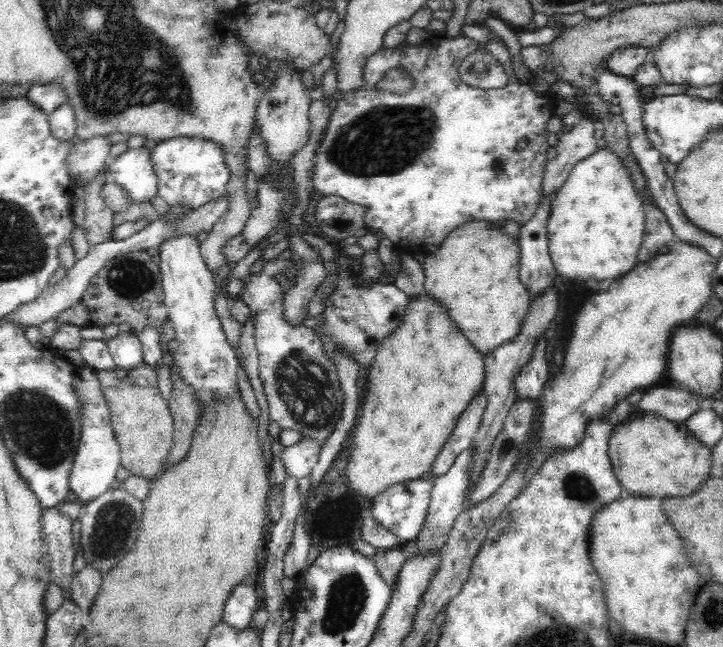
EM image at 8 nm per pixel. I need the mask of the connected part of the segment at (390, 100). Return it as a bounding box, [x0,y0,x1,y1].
[311,36,557,253]

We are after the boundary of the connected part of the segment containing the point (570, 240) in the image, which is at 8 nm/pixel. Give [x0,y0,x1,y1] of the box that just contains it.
[546,147,644,285]

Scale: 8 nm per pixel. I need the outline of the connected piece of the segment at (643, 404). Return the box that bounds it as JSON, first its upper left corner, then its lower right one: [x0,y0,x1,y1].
[632,386,704,422]

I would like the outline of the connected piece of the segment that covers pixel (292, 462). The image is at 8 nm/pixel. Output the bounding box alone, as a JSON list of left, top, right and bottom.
[282,438,323,480]

